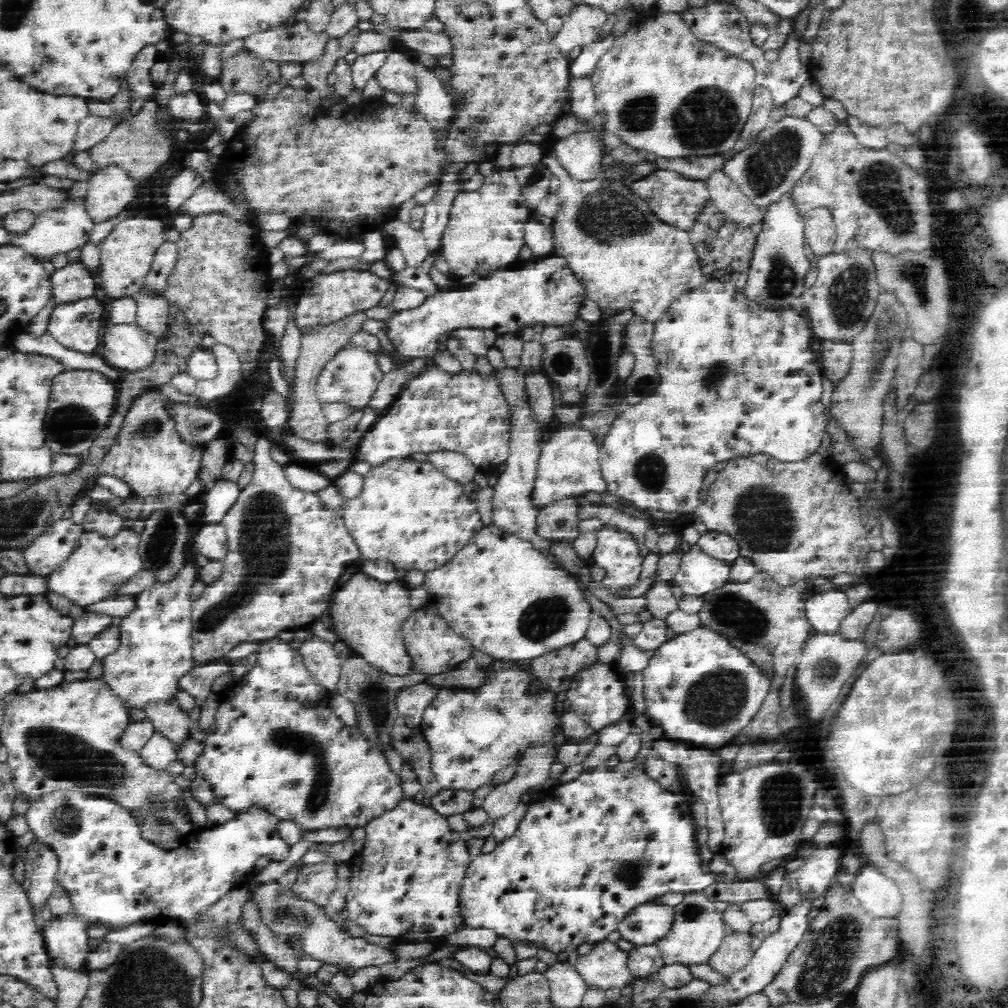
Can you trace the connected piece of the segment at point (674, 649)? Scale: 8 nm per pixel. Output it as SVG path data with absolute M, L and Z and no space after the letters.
M702 627L686 634L678 634L674 639L662 643L654 651L654 656L649 659L648 666L639 679L646 712L654 724L660 724L664 728L664 738L690 742L702 748L720 748L734 736L739 736L762 706L769 687L769 678L760 668L754 666L722 634Z

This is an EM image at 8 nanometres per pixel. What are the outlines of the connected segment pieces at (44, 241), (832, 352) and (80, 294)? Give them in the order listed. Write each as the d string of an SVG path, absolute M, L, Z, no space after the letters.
M89 179L76 181L66 192L60 206L43 210L35 214L32 226L28 230L12 235L9 244L20 249L24 254L43 265L50 263L58 254L68 254L72 250L82 250L92 234L94 223L88 214L85 198L88 192Z
M824 340L820 346L822 352L822 372L834 386L842 382L852 370L852 345L848 342L830 342Z
M81 262L68 264L51 278L54 307L94 298L94 292L99 286L97 277Z

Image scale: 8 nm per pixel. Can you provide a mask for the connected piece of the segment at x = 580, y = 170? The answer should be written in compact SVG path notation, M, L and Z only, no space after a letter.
M580 132L572 134L562 140L556 140L554 144L554 156L560 163L560 166L565 170L565 173L575 182L590 182L594 178L600 176L600 163L601 163L601 149L602 141L606 132L603 132L600 138L593 138L593 134L587 132Z

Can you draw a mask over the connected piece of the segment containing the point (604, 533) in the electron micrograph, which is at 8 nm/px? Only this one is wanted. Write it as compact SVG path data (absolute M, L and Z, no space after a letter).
M604 525L594 533L596 546L588 563L604 570L604 578L599 583L608 594L620 597L620 594L638 586L641 582L640 572L644 558L639 547L641 542L636 541L630 533L618 531L610 525Z

